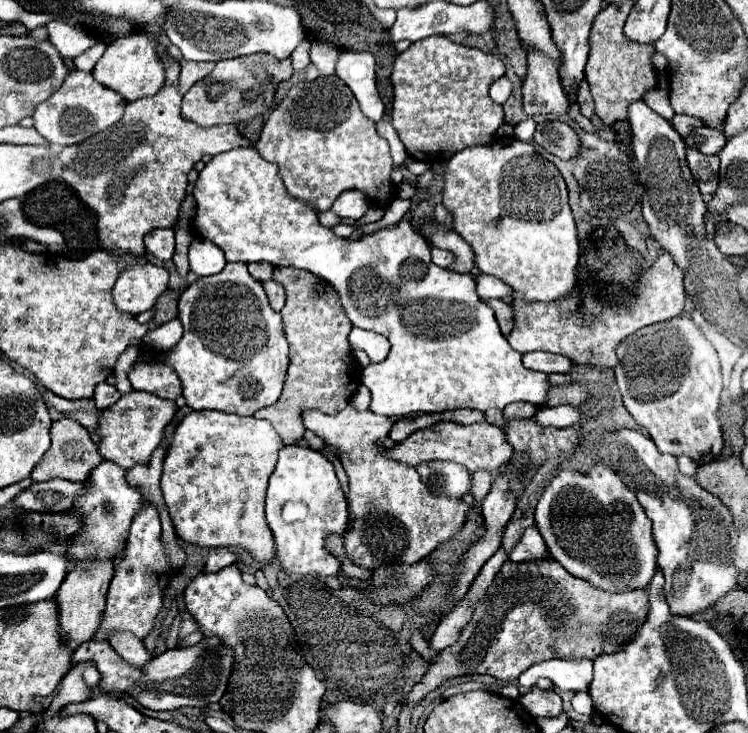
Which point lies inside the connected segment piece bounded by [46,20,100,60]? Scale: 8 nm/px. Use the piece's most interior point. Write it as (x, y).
(69, 41)

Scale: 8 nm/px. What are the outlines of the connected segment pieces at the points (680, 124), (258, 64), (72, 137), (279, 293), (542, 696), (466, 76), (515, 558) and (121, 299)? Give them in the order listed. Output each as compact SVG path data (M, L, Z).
M676 114L674 120L672 120L672 126L678 130L680 136L688 136L692 128L702 126L702 120L698 120L698 118L694 118L694 116L682 116L682 114Z
M250 54L216 62L216 68L184 94L182 116L204 128L252 120L254 116L260 116L266 110L274 108L276 86L290 80L290 76L290 60L276 60L270 54Z
M74 70L66 76L62 88L56 94L52 94L48 100L36 106L34 128L48 142L56 146L70 146L116 124L124 114L124 106L126 102L122 100L122 96L118 96L110 88L102 88L102 84L98 84L90 72Z
M270 280L270 282L264 282L264 290L268 294L268 300L270 300L270 306L274 310L280 310L284 306L284 300L286 300L286 292L282 288L282 284L278 284L276 280Z
M530 688L528 694L520 696L520 704L534 716L560 716L562 714L562 698L550 688Z
M430 36L402 52L392 70L392 124L414 160L446 162L456 152L480 144L504 123L501 105L489 97L489 87L502 76L502 60L478 48L468 48L446 36Z
M530 526L524 530L518 546L514 546L514 550L510 552L510 560L512 562L526 562L526 560L540 560L546 558L548 550L546 544L540 536L540 532L536 530L536 526Z
M144 264L134 266L120 274L112 296L114 304L122 312L140 314L144 310L150 310L158 296L168 290L170 272L166 268L160 268L156 264Z

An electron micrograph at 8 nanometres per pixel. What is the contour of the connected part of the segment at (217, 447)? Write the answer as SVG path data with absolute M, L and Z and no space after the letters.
M192 410L174 432L160 482L176 534L202 548L242 546L260 562L272 560L274 536L266 524L264 498L282 446L266 420Z

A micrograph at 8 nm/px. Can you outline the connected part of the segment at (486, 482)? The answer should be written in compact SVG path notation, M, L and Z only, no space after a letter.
M484 470L474 472L474 476L472 476L472 494L474 494L474 498L484 500L486 494L490 492L492 480L494 480L494 478L492 478L490 472L484 472Z

